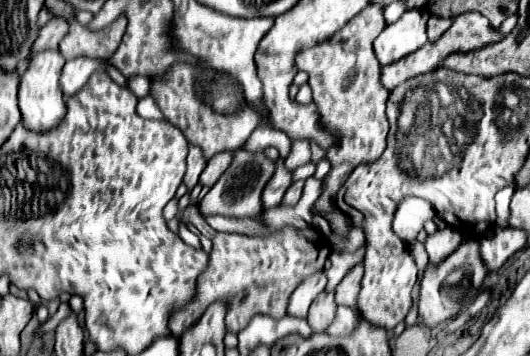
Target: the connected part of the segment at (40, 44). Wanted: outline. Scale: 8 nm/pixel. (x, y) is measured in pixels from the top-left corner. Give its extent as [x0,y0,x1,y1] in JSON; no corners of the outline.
[33,18,69,52]

